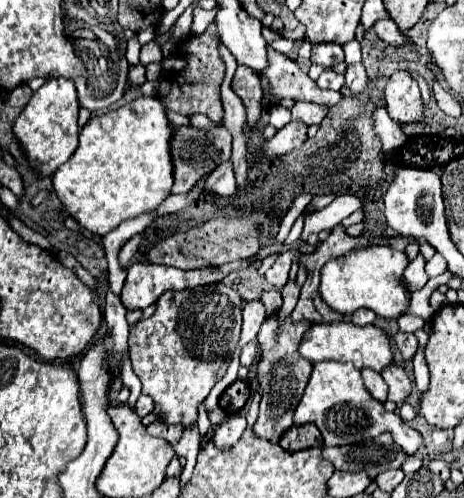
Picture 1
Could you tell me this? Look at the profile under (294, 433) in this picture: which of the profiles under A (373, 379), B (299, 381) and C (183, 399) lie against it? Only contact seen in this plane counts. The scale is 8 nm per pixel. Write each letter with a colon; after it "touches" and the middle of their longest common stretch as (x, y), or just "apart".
A: apart
B: touches (284, 432)
C: apart

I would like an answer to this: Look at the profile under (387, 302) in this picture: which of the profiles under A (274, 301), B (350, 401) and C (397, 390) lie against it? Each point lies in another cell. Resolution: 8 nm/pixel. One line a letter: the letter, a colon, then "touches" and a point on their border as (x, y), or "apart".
A: apart
B: apart
C: apart

